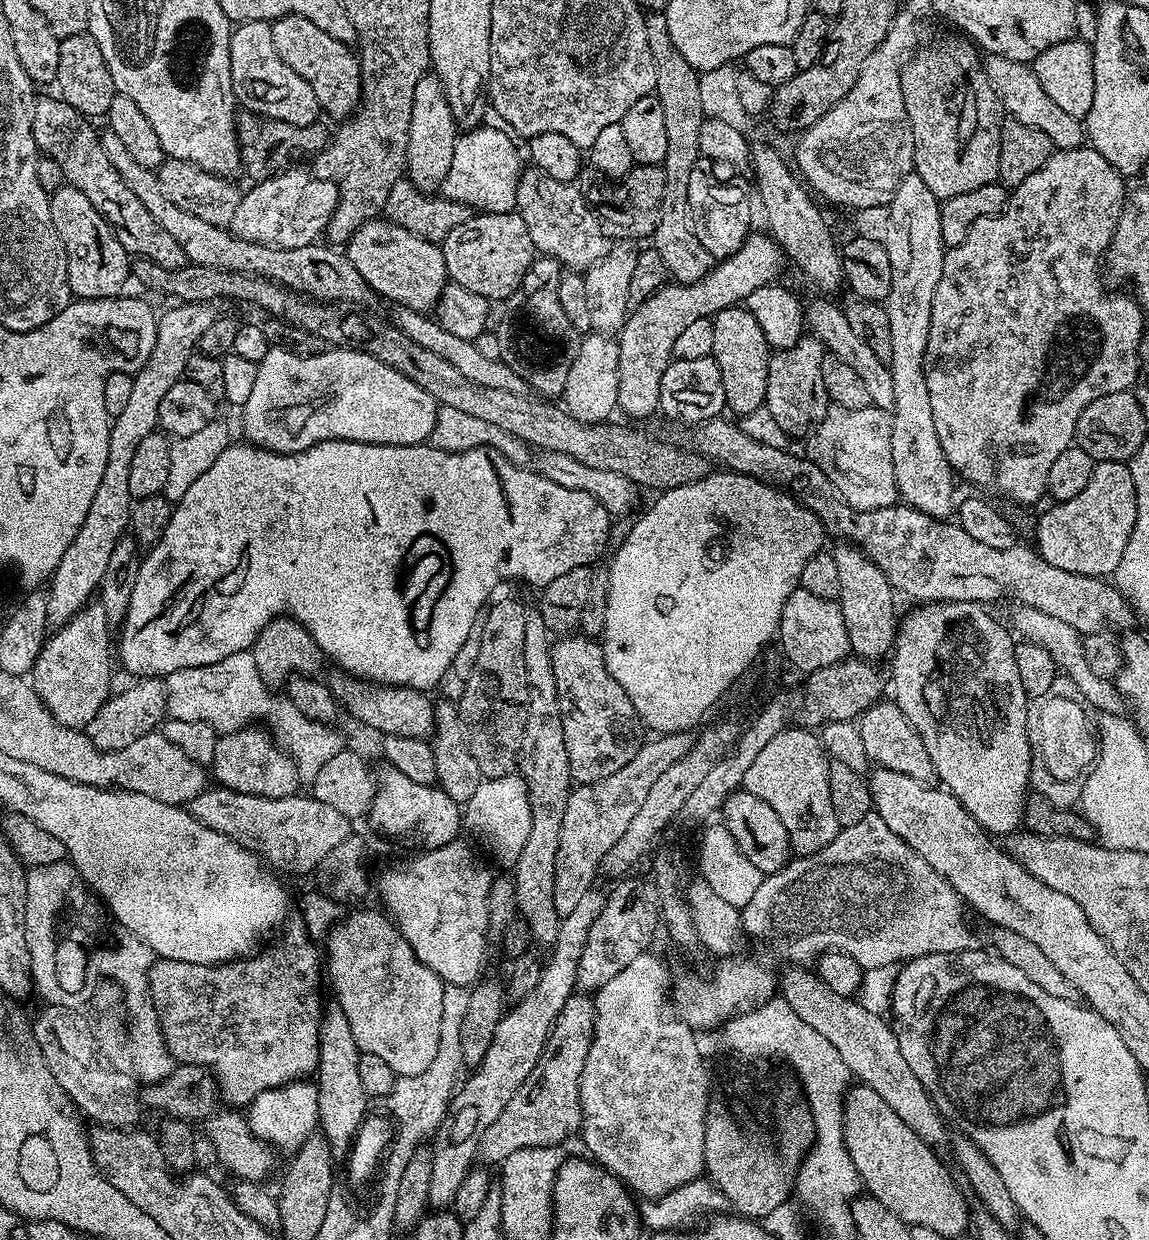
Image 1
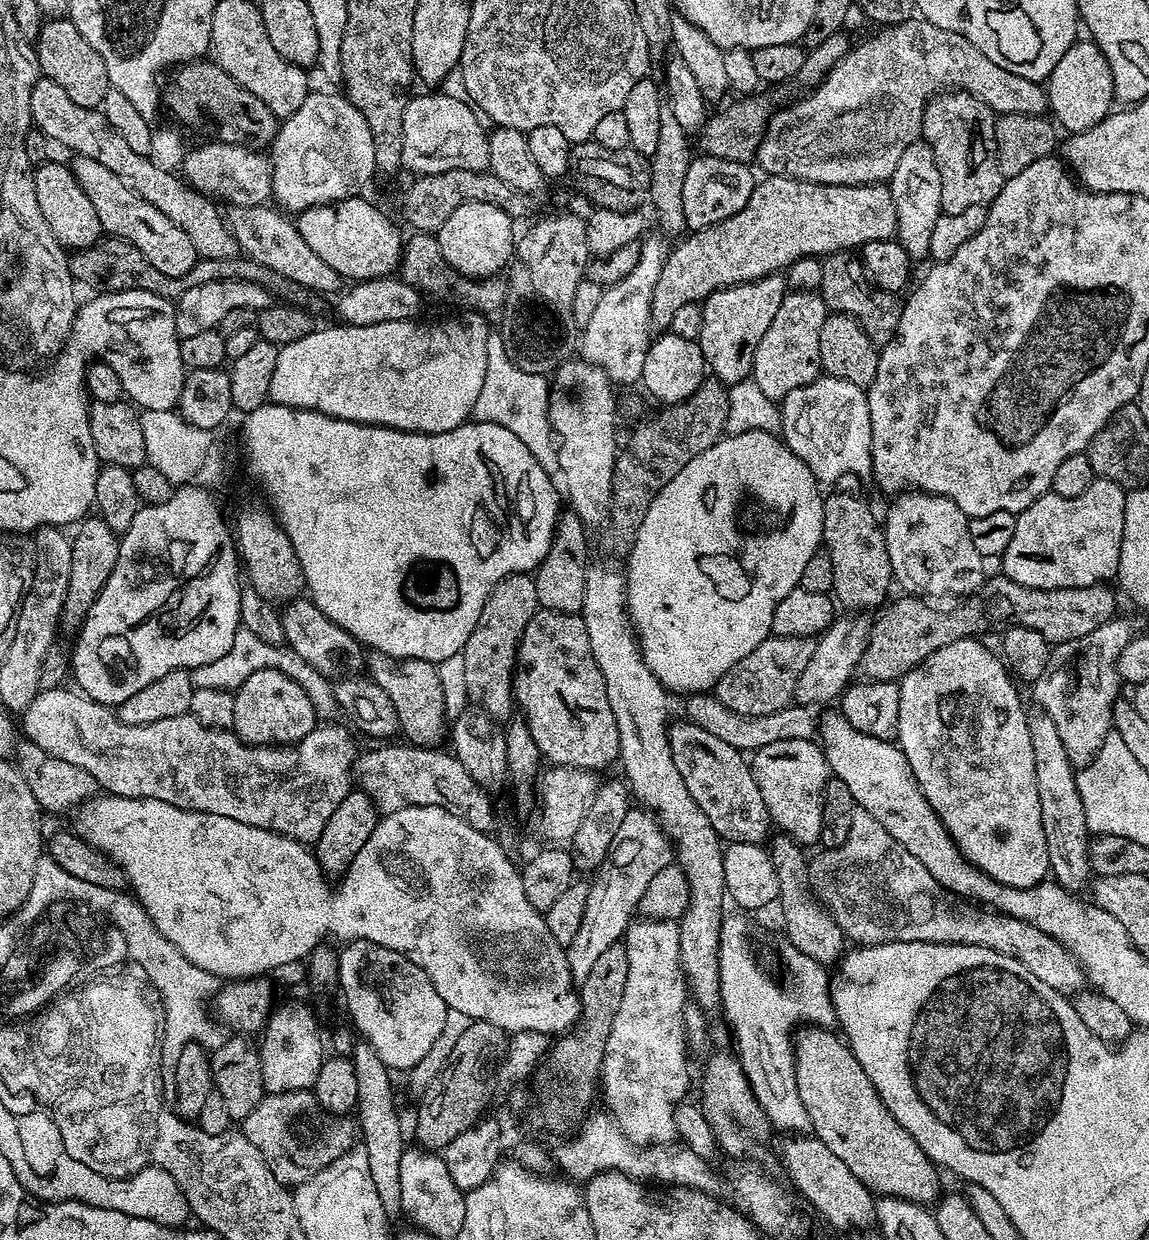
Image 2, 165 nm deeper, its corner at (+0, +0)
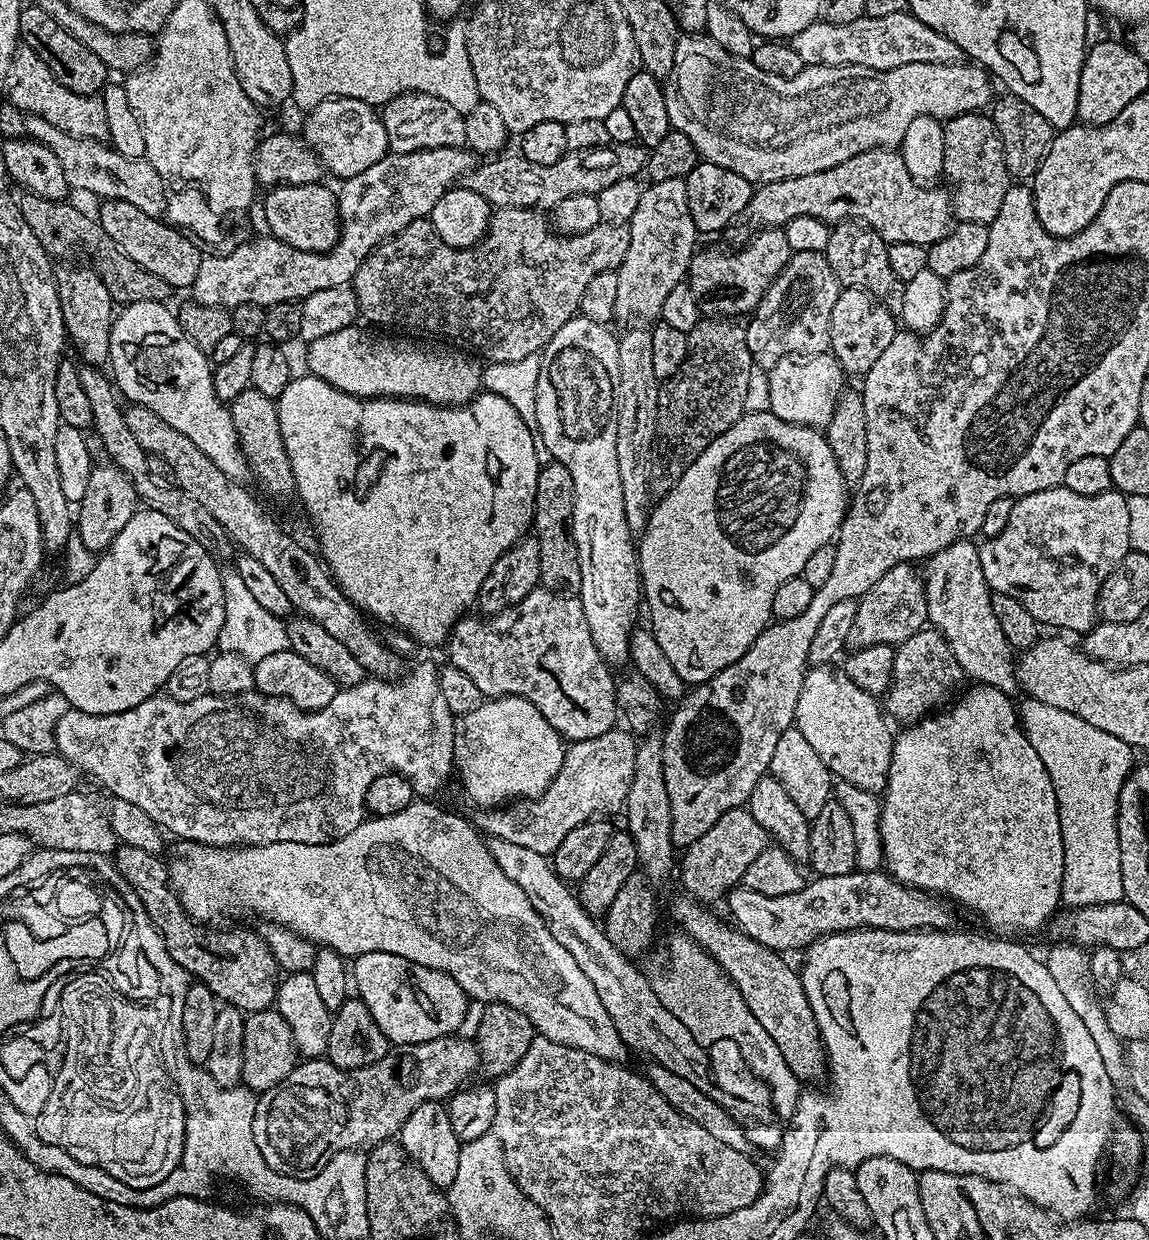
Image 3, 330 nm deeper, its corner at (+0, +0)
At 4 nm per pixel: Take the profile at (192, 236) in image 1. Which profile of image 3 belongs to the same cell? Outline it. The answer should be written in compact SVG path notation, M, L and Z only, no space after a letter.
M21 47L12 60L12 68L8 72L6 87L12 91L10 103L18 106L18 110L29 116L37 116L50 122L66 134L80 139L107 141L108 127L106 126L106 106L99 95L83 96L74 94L74 90L66 90L62 82L54 78L50 66L34 54L34 50Z

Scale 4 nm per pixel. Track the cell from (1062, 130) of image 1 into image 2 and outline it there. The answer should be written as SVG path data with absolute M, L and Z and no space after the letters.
M909 18L903 20L901 24L893 24L877 31L873 40L868 40L865 44L853 47L841 60L830 69L828 76L816 87L813 87L801 100L793 102L789 108L784 108L781 112L773 111L764 136L760 139L760 148L756 152L755 159L760 162L763 170L770 176L789 176L795 180L809 180L815 184L883 184L891 181L894 174L894 166L898 166L898 158L902 158L906 146L910 146L914 141L921 139L922 118L928 105L930 94L937 90L959 90L969 92L974 98L986 102L993 112L997 114L1030 114L1031 116L1044 116L1048 112L1048 94L1043 83L1021 78L1018 74L1010 74L1010 70L1002 70L1002 66L997 66L995 62L990 62L982 50L978 50L962 34L954 34L950 30L942 30L934 26L923 18Z

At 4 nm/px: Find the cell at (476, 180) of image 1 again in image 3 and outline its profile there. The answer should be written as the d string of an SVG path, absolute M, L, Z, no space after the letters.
M421 92L396 96L382 108L382 119L388 135L388 151L417 152L423 148L459 148L465 143L465 113L454 110L450 102Z

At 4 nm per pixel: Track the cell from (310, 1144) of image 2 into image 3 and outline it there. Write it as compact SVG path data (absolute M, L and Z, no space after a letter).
M455 1035L445 1036L442 1040L431 1040L425 1044L409 1044L403 1050L389 1051L387 1056L383 1056L378 1062L367 1064L364 1068L351 1069L350 1074L343 1068L336 1068L326 1058L308 1058L303 1062L297 1063L296 1068L290 1073L282 1083L276 1085L275 1088L269 1088L256 1101L256 1113L254 1114L254 1142L258 1146L258 1150L262 1154L264 1164L270 1166L270 1170L274 1170L283 1176L289 1176L295 1180L305 1180L314 1174L321 1172L326 1166L326 1162L330 1162L330 1158L334 1158L343 1152L353 1150L368 1149L371 1150L378 1144L391 1140L399 1133L400 1127L406 1122L406 1118L410 1118L410 1114L418 1106L422 1106L422 1102L427 1100L447 1101L453 1092L457 1091L465 1083L464 1080L472 1071L480 1068L480 1055L476 1052L476 1045L471 1039L456 1040Z

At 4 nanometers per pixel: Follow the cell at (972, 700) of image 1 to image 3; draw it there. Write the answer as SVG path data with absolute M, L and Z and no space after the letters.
M976 684L949 710L948 716L929 714L923 720L905 727L908 729L901 736L899 733L892 745L888 784L882 793L880 810L880 840L884 843L884 864L888 875L909 888L919 888L922 892L943 896L955 902L961 909L964 907L977 912L996 934L1036 932L1057 915L1056 907L1060 908L1062 904L1060 891L1063 882L1064 850L1058 798L1046 766L1042 764L1042 759L1038 758L1037 751L1031 746L1018 723L1018 708L1016 704L1012 705L1012 699L1009 693L991 688L989 684Z

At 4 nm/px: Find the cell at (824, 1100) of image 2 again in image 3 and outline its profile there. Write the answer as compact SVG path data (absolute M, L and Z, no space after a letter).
M683 898L676 904L676 920L685 933L692 937L701 947L716 960L722 971L732 980L738 993L745 999L750 1013L754 1014L762 1024L763 1029L774 1038L775 1045L782 1052L787 1066L801 1082L807 1080L825 1079L826 1076L826 1049L823 1040L820 1039L818 1022L814 1018L814 1010L810 1010L810 1002L806 998L806 990L800 981L799 971L787 964L781 953L773 952L771 948L754 942L746 933L733 926L727 919L719 920L714 913L708 912L707 907L701 906L691 898Z

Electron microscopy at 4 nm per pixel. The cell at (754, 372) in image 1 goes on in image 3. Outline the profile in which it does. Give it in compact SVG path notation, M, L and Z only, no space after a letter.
M766 228L757 231L753 236L756 237L733 256L704 250L697 251L693 256L686 282L694 290L694 298L700 303L701 313L705 317L744 318L755 312L762 298L768 293L768 287L790 262L793 251L790 242L786 242L783 228Z

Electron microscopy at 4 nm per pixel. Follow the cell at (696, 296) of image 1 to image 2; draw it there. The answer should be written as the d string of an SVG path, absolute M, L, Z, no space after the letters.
M765 175L763 179L757 183L756 189L750 194L750 202L746 202L746 206L742 210L738 210L738 214L734 214L730 218L726 218L714 226L695 229L691 234L688 234L692 236L685 235L683 237L685 240L682 241L677 248L673 247L671 251L669 251L666 262L662 266L662 274L658 276L658 286L654 286L654 298L652 299L652 323L657 329L660 328L660 330L664 330L671 325L674 313L678 311L678 306L700 304L708 297L708 295L712 292L717 292L720 288L728 288L732 284L745 284L746 282L757 280L763 276L775 276L781 270L789 268L794 262L798 262L798 258L802 258L803 256L823 258L832 252L859 249L860 245L865 244L866 242L891 240L896 235L896 211L894 210L894 198L892 197L891 187L889 187L887 183L815 184L809 180L795 180L789 176L770 175Z

